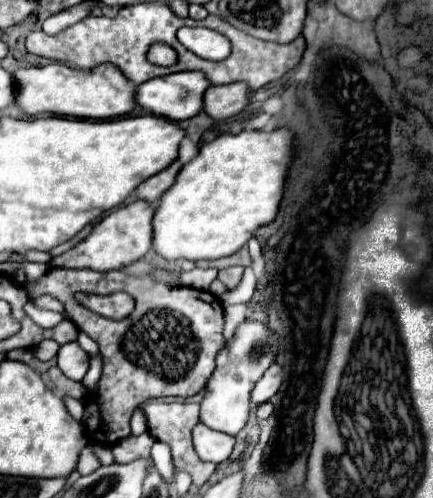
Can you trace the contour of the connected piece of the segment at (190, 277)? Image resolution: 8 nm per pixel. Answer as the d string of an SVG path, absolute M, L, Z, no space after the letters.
M194 268L194 270L190 270L190 272L172 272L172 274L176 276L176 280L178 280L182 286L194 286L194 288L208 290L210 284L216 280L218 270Z

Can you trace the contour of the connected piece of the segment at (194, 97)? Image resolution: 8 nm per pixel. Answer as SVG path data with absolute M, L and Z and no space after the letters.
M176 72L176 74L152 78L140 84L136 90L136 102L140 108L156 116L162 116L168 120L188 120L204 108L204 92L208 86L210 82L206 80L206 76L202 76L202 72Z

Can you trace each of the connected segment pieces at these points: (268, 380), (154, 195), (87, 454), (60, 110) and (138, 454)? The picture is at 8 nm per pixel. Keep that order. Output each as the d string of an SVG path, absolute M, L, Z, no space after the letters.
M272 364L266 374L260 378L260 382L254 386L252 390L252 404L258 406L262 402L268 402L280 388L282 384L282 366L280 364Z
M174 160L166 170L158 172L158 174L154 174L152 178L148 178L146 182L142 182L140 188L136 190L138 198L148 200L148 202L158 202L160 196L162 196L162 194L172 186L172 184L174 184L176 174L178 174L180 168L182 168L180 160Z
M86 446L86 448L82 450L82 454L80 454L80 460L78 460L76 470L78 470L82 476L86 476L86 474L94 472L98 466L100 466L100 460L98 460L96 454L92 452L92 446Z
M106 62L92 70L68 68L64 64L48 64L40 68L22 68L14 74L18 86L16 102L28 116L38 114L56 114L72 118L92 118L92 120L110 120L124 114L130 114L134 104L136 84L130 82L120 68Z
M144 432L140 436L128 436L120 442L116 442L112 446L112 452L114 452L114 458L116 462L132 462L136 458L144 458L144 456L150 456L150 448L156 440Z

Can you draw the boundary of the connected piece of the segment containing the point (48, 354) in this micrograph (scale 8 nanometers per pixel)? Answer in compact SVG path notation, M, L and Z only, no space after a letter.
M44 340L44 342L40 342L40 344L36 346L34 356L36 356L38 360L46 362L46 360L50 360L50 358L54 358L54 356L56 356L58 348L60 348L60 344L58 344L58 342L54 342L54 340Z

